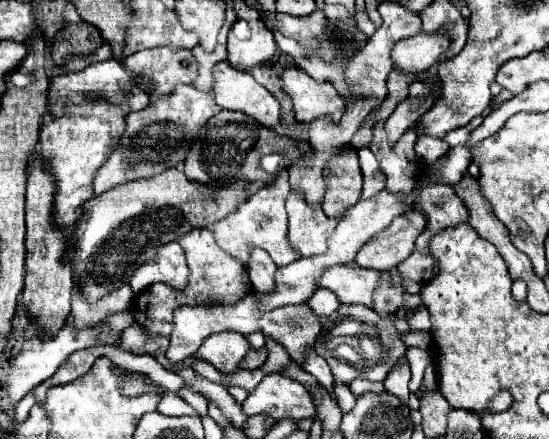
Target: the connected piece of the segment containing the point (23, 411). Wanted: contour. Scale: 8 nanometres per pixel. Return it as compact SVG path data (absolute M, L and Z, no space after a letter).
M30 392L30 394L26 394L26 396L16 404L16 422L24 422L26 416L28 416L28 412L30 412L30 408L36 404L36 400L34 400L32 396L34 396L34 394Z

